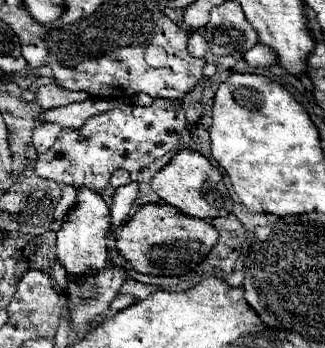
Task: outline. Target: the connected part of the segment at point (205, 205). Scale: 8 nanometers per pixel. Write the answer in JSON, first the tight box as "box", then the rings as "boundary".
{"box":[151,150,233,220],"boundary":[[[181,150],[173,160],[151,178],[151,188],[161,196],[163,202],[175,206],[181,214],[189,214],[201,220],[227,216],[233,210],[233,200],[227,194],[221,172],[199,152]]]}

